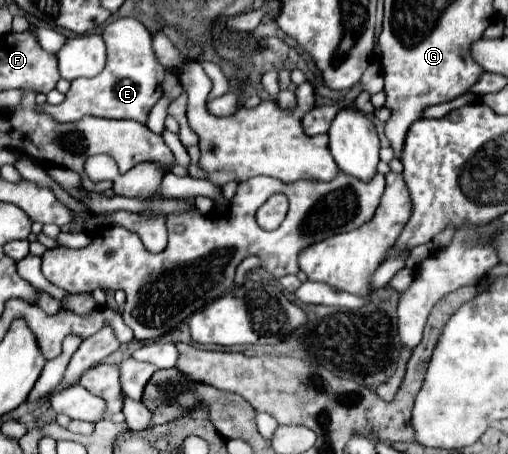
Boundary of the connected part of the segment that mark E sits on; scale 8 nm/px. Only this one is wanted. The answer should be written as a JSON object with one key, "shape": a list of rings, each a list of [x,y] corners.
{"shape":[[[118,19],[104,25],[102,39],[106,41],[108,59],[106,67],[100,75],[92,79],[74,79],[66,101],[62,105],[40,105],[48,115],[56,121],[78,121],[86,115],[92,117],[106,117],[106,119],[132,119],[138,123],[146,123],[150,109],[162,97],[160,81],[164,77],[164,67],[156,61],[152,51],[152,37],[146,27],[136,19]]]}

